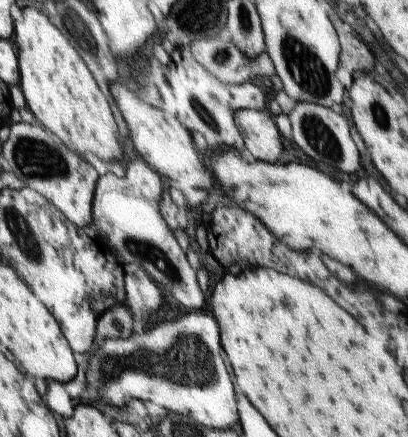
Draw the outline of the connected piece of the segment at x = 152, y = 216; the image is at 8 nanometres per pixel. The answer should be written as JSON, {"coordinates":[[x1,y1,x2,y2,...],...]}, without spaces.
{"coordinates":[[142,159,128,162,125,171,124,178,110,172,101,176,93,203,92,226,122,264,142,267,157,285,160,284,170,294,170,298,180,302,184,308,200,309,204,304,204,294,196,282,196,274,161,212,160,200,165,191,160,174]]}

